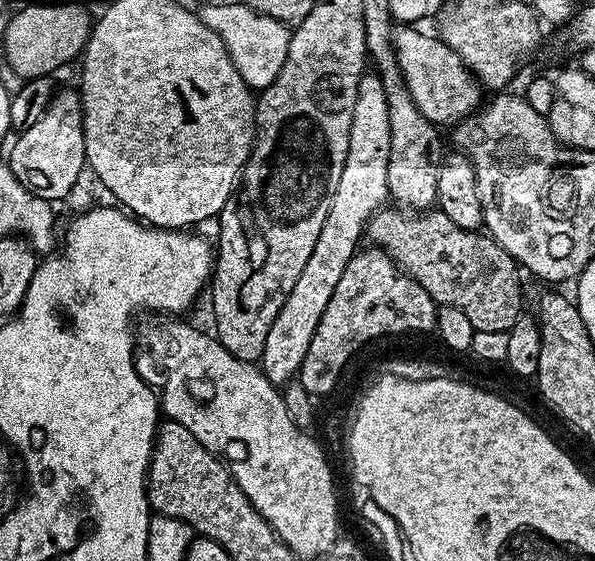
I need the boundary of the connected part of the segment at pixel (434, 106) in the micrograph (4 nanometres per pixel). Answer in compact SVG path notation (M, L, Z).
M401 27L393 34L397 62L403 71L407 91L411 91L411 99L415 99L415 107L419 107L421 114L438 127L452 126L474 116L482 104L483 89L472 69L465 65L459 54L447 47L447 43L441 41L440 36L433 34L432 37L417 29L420 28Z

